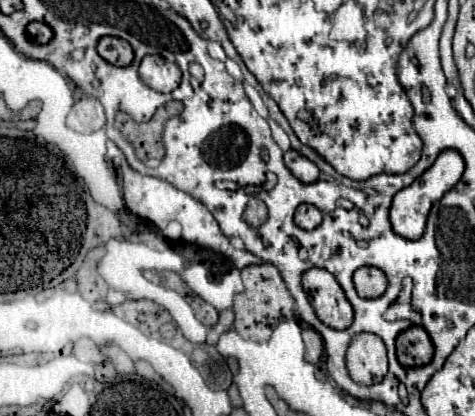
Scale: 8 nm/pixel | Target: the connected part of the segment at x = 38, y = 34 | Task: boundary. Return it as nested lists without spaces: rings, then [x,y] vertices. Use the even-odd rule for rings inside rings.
[[[30,23],[28,27],[26,27],[26,33],[28,33],[28,37],[34,41],[34,43],[48,43],[50,39],[52,39],[52,29],[46,25],[46,23]]]

